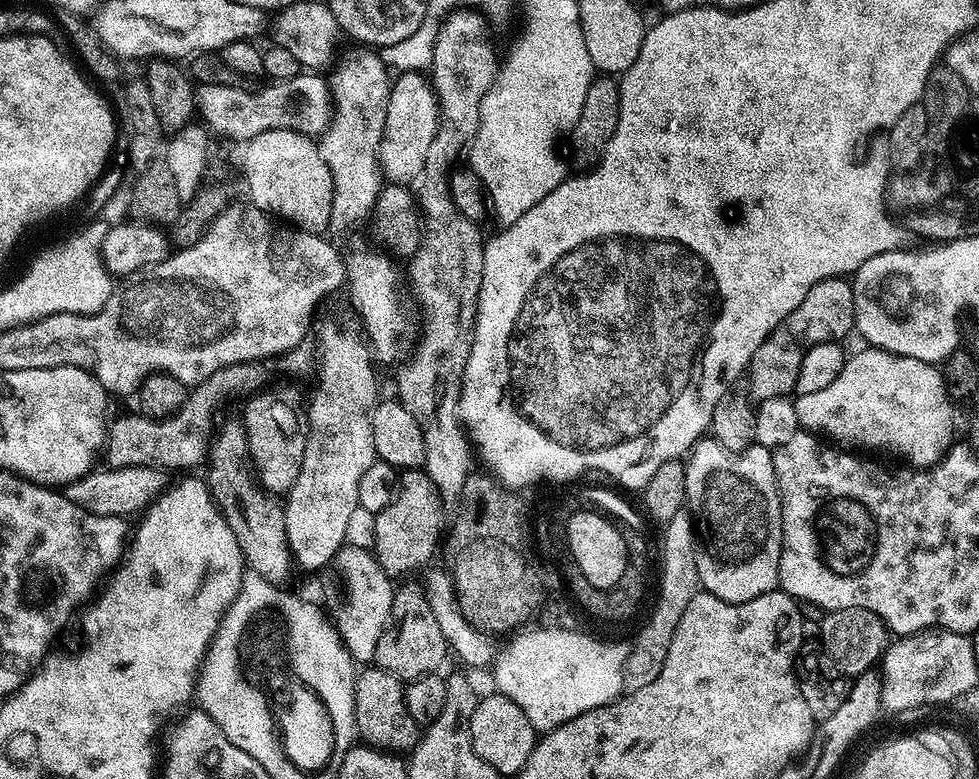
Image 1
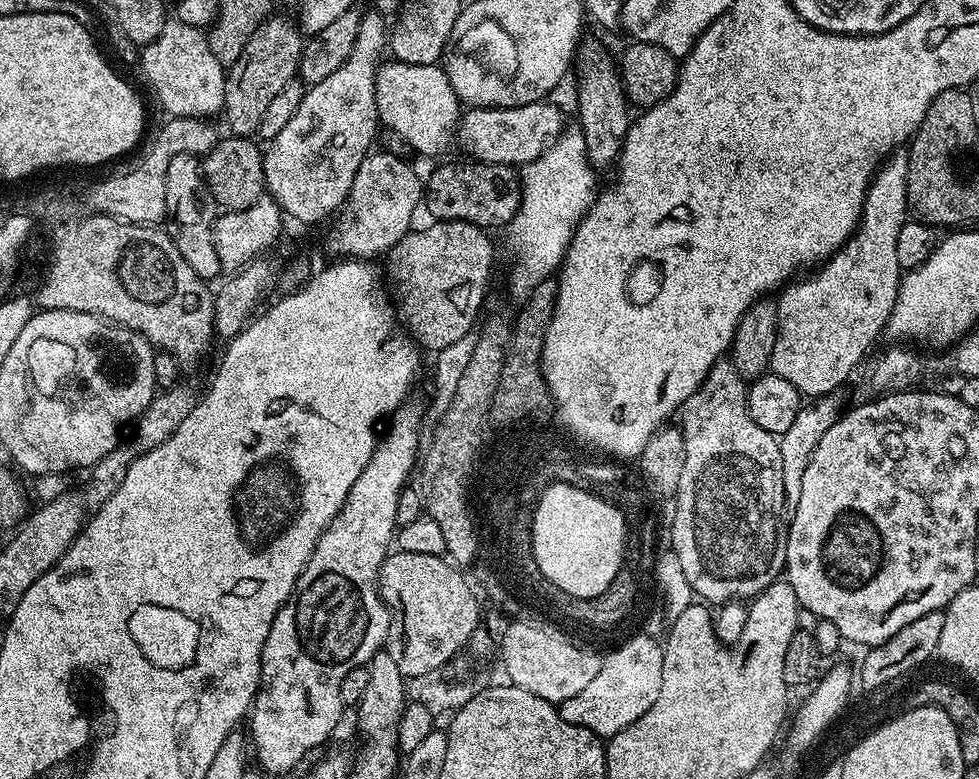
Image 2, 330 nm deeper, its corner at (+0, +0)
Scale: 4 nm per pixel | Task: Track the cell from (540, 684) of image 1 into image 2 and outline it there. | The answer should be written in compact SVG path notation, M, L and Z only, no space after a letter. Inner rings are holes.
M634 642L608 660L607 667L600 677L594 678L580 694L559 705L560 716L566 722L574 722L578 726L586 726L596 736L610 738L630 722L638 722L650 706L654 706L654 698L658 698L658 690L662 690L662 658L663 648L656 651L655 644Z

